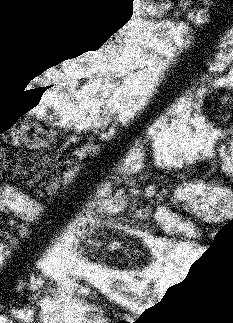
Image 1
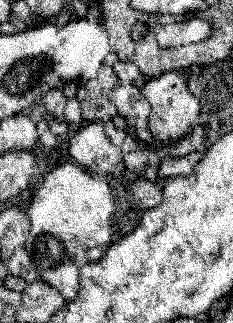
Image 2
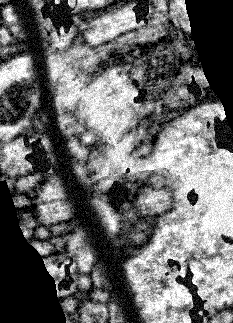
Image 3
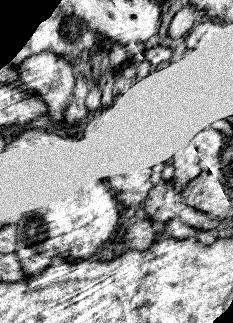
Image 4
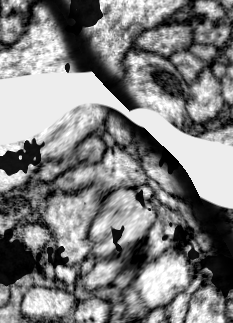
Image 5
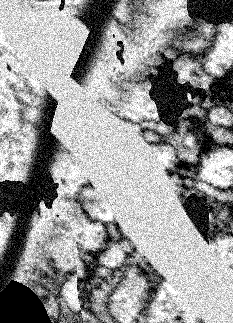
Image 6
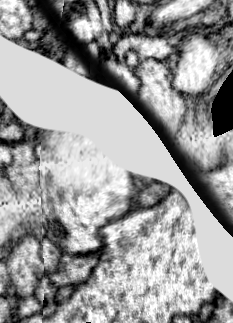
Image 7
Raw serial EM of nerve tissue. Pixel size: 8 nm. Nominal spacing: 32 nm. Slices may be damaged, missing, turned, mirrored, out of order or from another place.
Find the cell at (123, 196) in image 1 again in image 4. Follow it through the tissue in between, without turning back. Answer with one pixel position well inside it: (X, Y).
(101, 64)

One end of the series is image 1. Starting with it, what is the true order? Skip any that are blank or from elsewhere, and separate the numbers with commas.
1, 2, 3, 4, 5, 6, 7

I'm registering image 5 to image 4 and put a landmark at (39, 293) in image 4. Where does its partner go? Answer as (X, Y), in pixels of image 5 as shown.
(116, 34)

